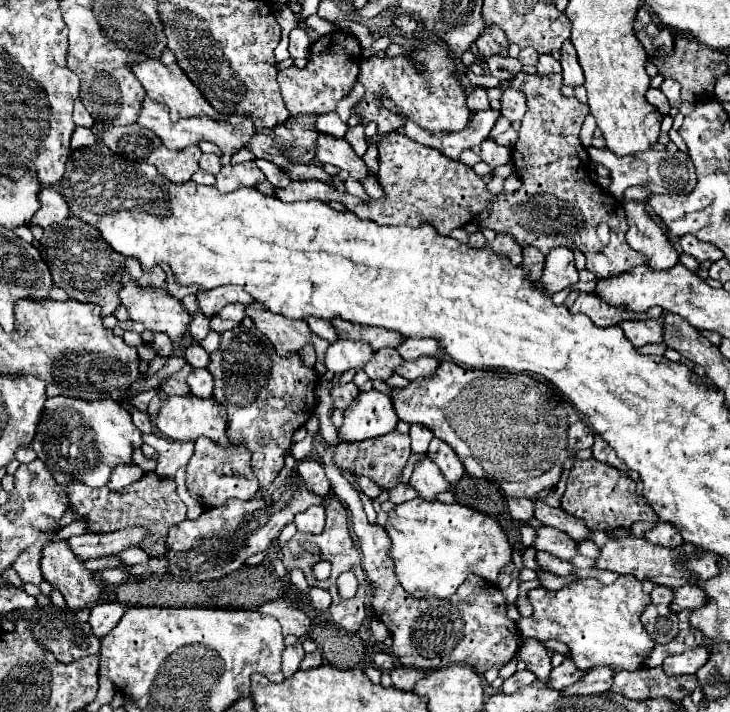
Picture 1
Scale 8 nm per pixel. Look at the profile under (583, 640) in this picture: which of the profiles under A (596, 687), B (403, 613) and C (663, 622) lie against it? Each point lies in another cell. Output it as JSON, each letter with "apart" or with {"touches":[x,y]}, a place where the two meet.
{"A":{"touches":[602,665]},"B":{"touches":[517,630]},"C":{"touches":[643,625]}}

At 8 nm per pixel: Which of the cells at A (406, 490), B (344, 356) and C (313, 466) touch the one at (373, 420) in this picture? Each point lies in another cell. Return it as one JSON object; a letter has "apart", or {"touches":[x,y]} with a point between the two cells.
{"A":"apart","B":"apart","C":"apart"}

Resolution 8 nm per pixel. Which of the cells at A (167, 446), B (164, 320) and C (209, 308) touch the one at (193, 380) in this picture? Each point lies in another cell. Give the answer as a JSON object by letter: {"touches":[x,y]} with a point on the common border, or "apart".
{"A":"apart","B":"apart","C":"apart"}

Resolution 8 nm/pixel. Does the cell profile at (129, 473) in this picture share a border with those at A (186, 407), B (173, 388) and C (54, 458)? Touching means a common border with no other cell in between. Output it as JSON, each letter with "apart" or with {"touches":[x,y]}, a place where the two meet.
{"A":"apart","B":"apart","C":{"touches":[114,468]}}

